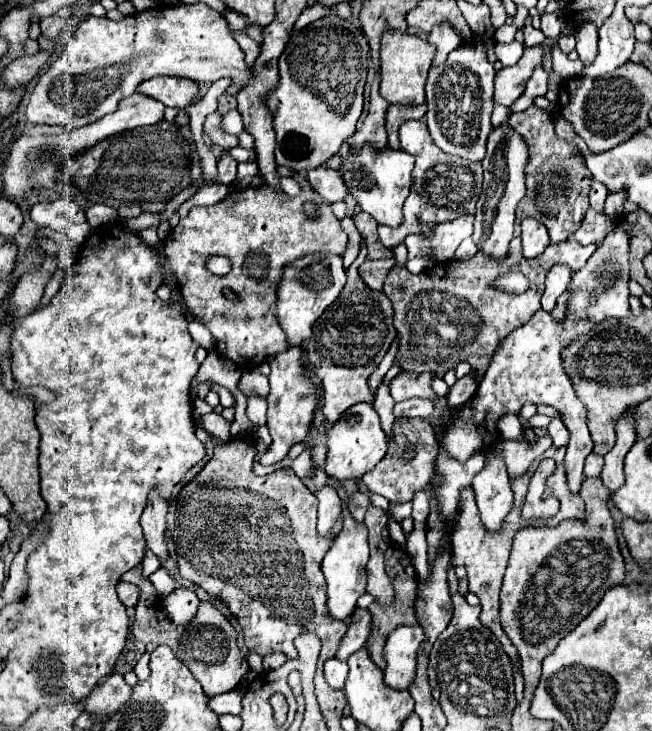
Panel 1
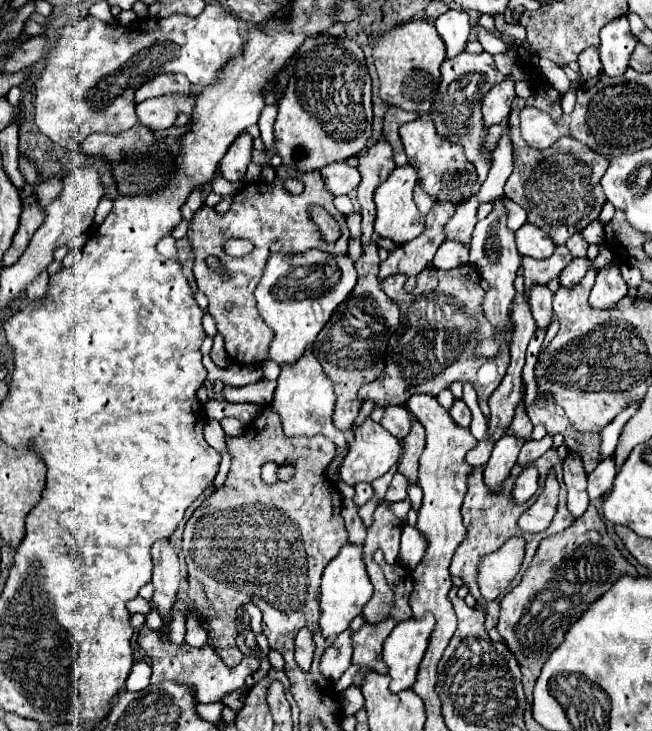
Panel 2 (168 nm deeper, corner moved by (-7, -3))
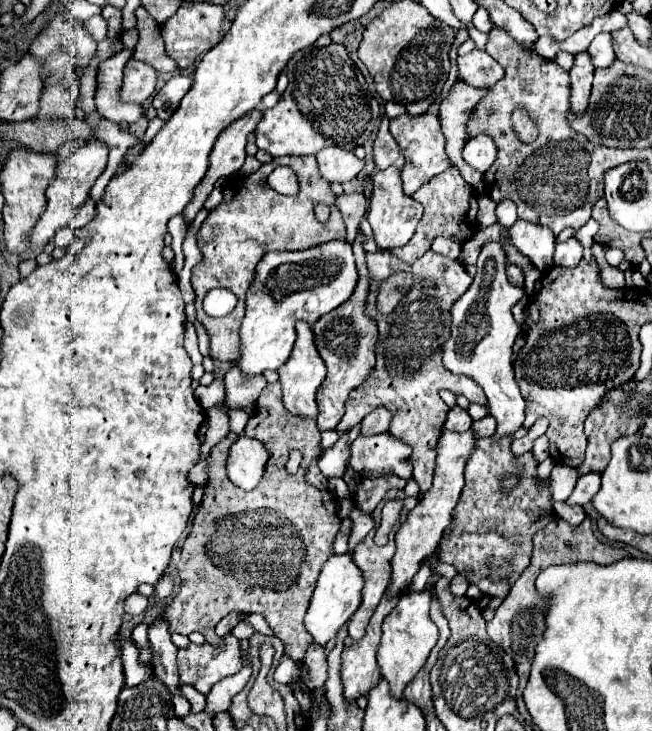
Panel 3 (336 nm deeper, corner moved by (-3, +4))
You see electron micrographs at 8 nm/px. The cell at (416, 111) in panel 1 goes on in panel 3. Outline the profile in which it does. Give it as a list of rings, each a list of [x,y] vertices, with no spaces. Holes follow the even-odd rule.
[[[386,116],[380,124],[378,136],[374,140],[374,164],[378,170],[384,170],[388,166],[396,166],[396,168],[404,166],[404,156],[400,154],[396,140],[388,132],[388,118]]]

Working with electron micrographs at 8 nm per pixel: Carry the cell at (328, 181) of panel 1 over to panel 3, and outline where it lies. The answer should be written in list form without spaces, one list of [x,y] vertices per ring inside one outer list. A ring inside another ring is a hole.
[[[324,148],[316,154],[316,160],[320,164],[320,172],[328,182],[348,182],[358,176],[358,172],[364,168],[364,160],[358,160],[354,152],[344,148]]]

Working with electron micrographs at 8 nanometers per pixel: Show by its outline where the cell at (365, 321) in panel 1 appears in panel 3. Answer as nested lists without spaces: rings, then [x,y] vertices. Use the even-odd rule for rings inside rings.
[[[358,232],[356,242],[352,244],[358,274],[360,274],[360,280],[358,280],[358,286],[356,286],[352,298],[348,298],[348,302],[340,304],[336,310],[318,318],[318,322],[312,326],[314,334],[316,334],[316,348],[328,370],[324,382],[320,384],[320,388],[316,392],[316,404],[318,404],[316,422],[318,422],[320,432],[336,428],[336,424],[344,416],[344,404],[348,400],[350,390],[358,388],[368,378],[368,374],[372,372],[372,366],[374,366],[374,346],[378,340],[378,328],[376,328],[374,320],[364,316],[364,302],[368,296],[368,270],[364,266],[366,252],[362,250],[362,238],[364,236]],[[320,340],[324,340],[322,348],[320,348]]]

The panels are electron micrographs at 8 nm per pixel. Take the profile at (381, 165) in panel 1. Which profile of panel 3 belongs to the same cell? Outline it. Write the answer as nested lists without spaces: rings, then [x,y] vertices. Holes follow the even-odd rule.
[[[390,166],[386,170],[374,172],[372,174],[372,186],[374,186],[374,192],[372,192],[372,198],[370,198],[370,208],[368,208],[366,218],[368,218],[370,226],[372,226],[376,244],[382,250],[392,250],[392,248],[408,244],[410,238],[416,232],[416,224],[422,218],[422,206],[402,192],[400,170]]]

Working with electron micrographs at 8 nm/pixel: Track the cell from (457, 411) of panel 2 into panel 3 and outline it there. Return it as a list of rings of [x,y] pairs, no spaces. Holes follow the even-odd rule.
[[[454,406],[450,412],[448,412],[448,418],[446,418],[446,424],[444,428],[452,430],[452,432],[466,432],[470,430],[472,426],[472,418],[466,410],[462,410],[460,406]]]

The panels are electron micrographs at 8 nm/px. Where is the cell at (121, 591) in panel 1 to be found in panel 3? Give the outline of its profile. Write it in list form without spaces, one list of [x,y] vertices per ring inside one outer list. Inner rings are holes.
[[[134,592],[132,596],[128,596],[126,602],[124,602],[124,610],[126,610],[128,614],[132,614],[132,616],[142,614],[142,612],[146,610],[146,606],[148,606],[148,598],[144,598],[144,596],[138,594],[138,592]]]

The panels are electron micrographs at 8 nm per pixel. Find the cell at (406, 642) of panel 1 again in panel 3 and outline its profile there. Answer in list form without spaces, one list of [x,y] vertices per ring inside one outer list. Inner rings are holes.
[[[424,588],[422,592],[408,590],[400,596],[394,610],[384,618],[384,624],[382,624],[384,634],[378,650],[378,668],[380,668],[380,678],[390,684],[390,694],[396,700],[404,698],[406,684],[418,674],[418,670],[424,666],[430,650],[436,644],[438,630],[434,622],[428,618],[430,602],[432,602],[432,596],[428,588]]]

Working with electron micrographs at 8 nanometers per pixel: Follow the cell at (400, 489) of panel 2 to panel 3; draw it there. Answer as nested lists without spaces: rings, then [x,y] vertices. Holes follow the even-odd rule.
[[[388,474],[388,476],[378,476],[378,478],[360,478],[356,492],[354,492],[354,504],[366,512],[372,514],[376,504],[384,498],[384,492],[388,488],[404,488],[406,480]]]

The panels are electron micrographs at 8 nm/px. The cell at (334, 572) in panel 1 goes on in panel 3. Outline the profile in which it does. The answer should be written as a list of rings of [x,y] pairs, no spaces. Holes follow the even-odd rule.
[[[350,554],[330,556],[328,562],[324,562],[320,578],[316,582],[316,590],[310,600],[310,608],[304,616],[304,626],[312,634],[312,638],[318,646],[326,646],[328,640],[332,640],[336,636],[340,626],[358,610],[358,606],[362,602],[362,586],[364,586],[362,572],[352,562]]]

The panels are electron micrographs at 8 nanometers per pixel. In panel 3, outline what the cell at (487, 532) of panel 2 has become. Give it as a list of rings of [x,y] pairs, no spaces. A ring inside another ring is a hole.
[[[506,436],[500,440],[480,438],[474,442],[474,450],[466,462],[466,484],[452,512],[452,522],[444,530],[438,558],[452,564],[458,574],[492,598],[508,594],[522,570],[530,564],[532,536],[554,518],[548,480],[542,486],[536,484],[536,466],[538,462],[530,452],[514,456],[510,452],[510,438]],[[516,470],[522,470],[520,484],[510,492],[500,490],[502,478],[516,474]]]

